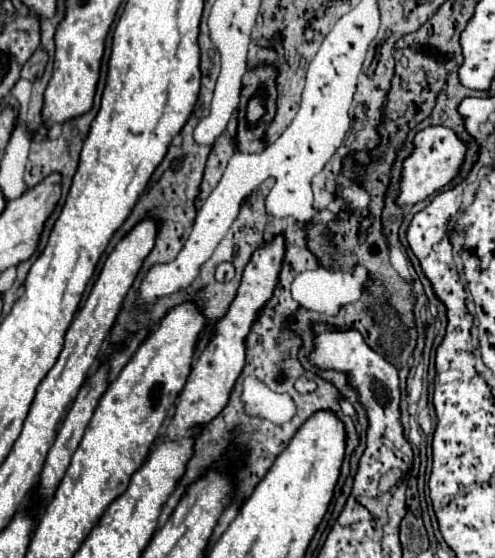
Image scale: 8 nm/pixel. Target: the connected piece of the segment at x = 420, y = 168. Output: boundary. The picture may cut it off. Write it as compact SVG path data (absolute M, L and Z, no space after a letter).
M427 127L419 131L415 135L415 151L403 163L401 185L399 185L401 193L397 197L397 203L401 207L409 207L441 191L459 175L465 163L465 153L467 153L467 141L459 139L449 127Z

